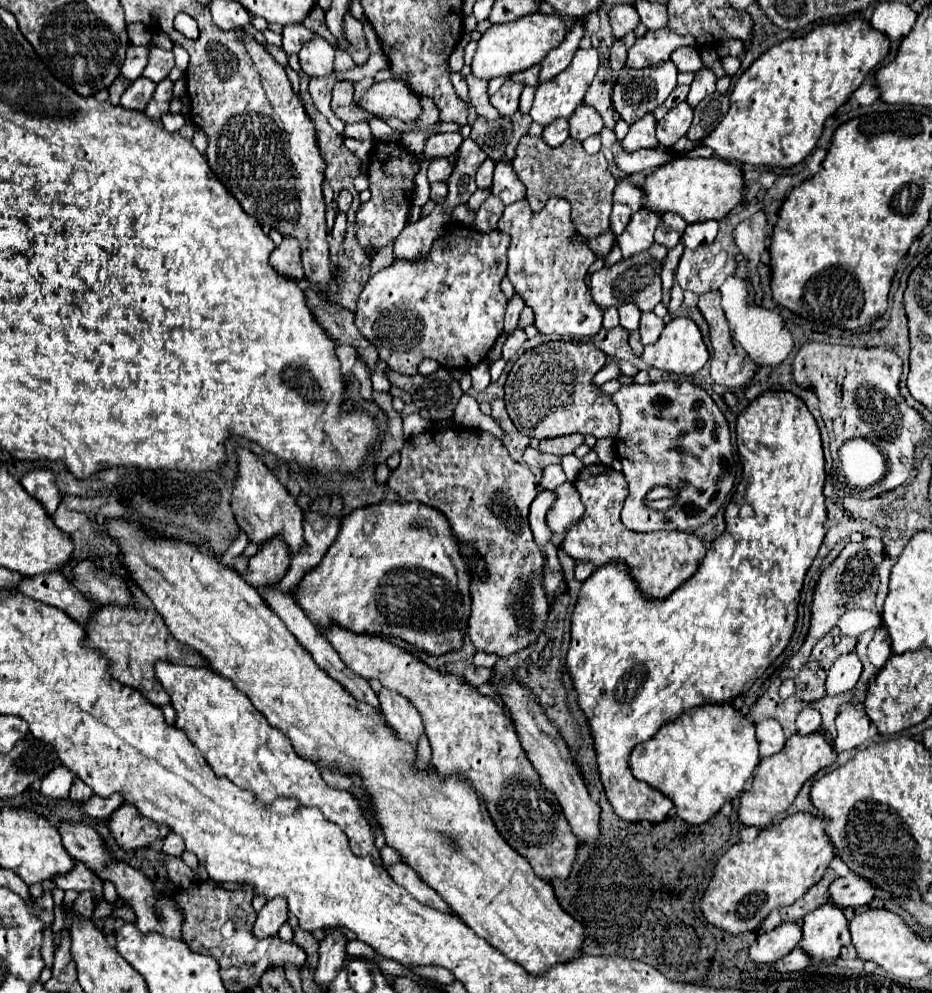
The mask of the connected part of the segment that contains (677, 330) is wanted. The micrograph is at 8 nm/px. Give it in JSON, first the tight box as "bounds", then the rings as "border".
{"bounds":[642,317,708,375],"border":[[[690,317],[672,319],[664,327],[660,339],[646,345],[642,353],[646,365],[678,375],[694,375],[704,367],[708,357],[700,329]]]}

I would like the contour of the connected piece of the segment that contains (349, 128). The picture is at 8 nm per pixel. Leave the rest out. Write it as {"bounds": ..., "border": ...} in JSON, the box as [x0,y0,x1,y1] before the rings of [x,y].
{"bounds":[342,123,372,139],"border":[[[354,123],[346,125],[342,131],[342,137],[352,137],[352,139],[372,139],[368,123]]]}

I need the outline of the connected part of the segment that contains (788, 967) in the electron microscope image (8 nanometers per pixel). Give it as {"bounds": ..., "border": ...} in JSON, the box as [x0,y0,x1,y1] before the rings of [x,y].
{"bounds":[774,947,810,973],"border":[[[796,947],[796,949],[792,949],[786,957],[778,959],[778,961],[774,963],[774,967],[776,967],[780,973],[786,973],[786,971],[802,971],[802,969],[806,969],[808,963],[810,963],[808,955],[804,955],[804,953]]]}

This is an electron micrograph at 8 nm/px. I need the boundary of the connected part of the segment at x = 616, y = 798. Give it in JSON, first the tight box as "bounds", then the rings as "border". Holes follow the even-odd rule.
{"bounds":[566,391,826,823],"border":[[[766,391],[764,395],[760,395],[758,399],[754,399],[750,403],[750,407],[746,407],[746,411],[742,411],[736,419],[736,445],[738,445],[738,457],[742,461],[744,473],[742,473],[742,481],[736,487],[726,511],[724,511],[724,521],[726,521],[726,529],[724,533],[710,545],[706,557],[702,559],[700,569],[696,571],[694,577],[690,577],[686,583],[682,583],[682,587],[678,587],[668,599],[664,601],[644,601],[644,597],[640,595],[640,591],[636,591],[632,579],[628,579],[628,567],[620,567],[620,563],[608,563],[608,567],[600,567],[600,571],[594,571],[580,589],[578,595],[578,603],[574,607],[572,613],[572,627],[570,627],[570,649],[566,655],[566,669],[572,677],[572,685],[576,691],[576,701],[578,707],[582,709],[582,713],[586,715],[586,723],[590,727],[590,735],[592,735],[592,745],[596,751],[596,763],[598,763],[598,771],[600,771],[600,781],[604,785],[606,797],[614,809],[614,813],[626,821],[650,821],[650,823],[660,823],[668,817],[668,813],[672,811],[672,805],[668,803],[668,799],[664,799],[664,795],[660,795],[658,791],[652,791],[652,787],[648,787],[646,783],[640,783],[638,779],[632,779],[630,771],[628,771],[628,755],[634,749],[634,745],[648,741],[664,723],[674,721],[684,709],[688,707],[698,707],[704,703],[728,703],[734,697],[738,697],[740,693],[744,693],[746,689],[750,689],[750,685],[768,669],[768,665],[784,651],[784,647],[788,645],[792,631],[794,631],[794,623],[796,623],[796,607],[800,601],[800,591],[802,591],[802,583],[804,583],[804,575],[808,571],[808,567],[812,565],[824,535],[826,535],[826,505],[824,505],[824,453],[822,453],[822,441],[820,441],[820,431],[816,427],[814,417],[810,415],[810,411],[806,409],[806,405],[792,397],[790,393],[780,393],[776,395],[774,391]],[[744,505],[752,505],[753,512],[750,516],[741,517],[740,510]]]}

